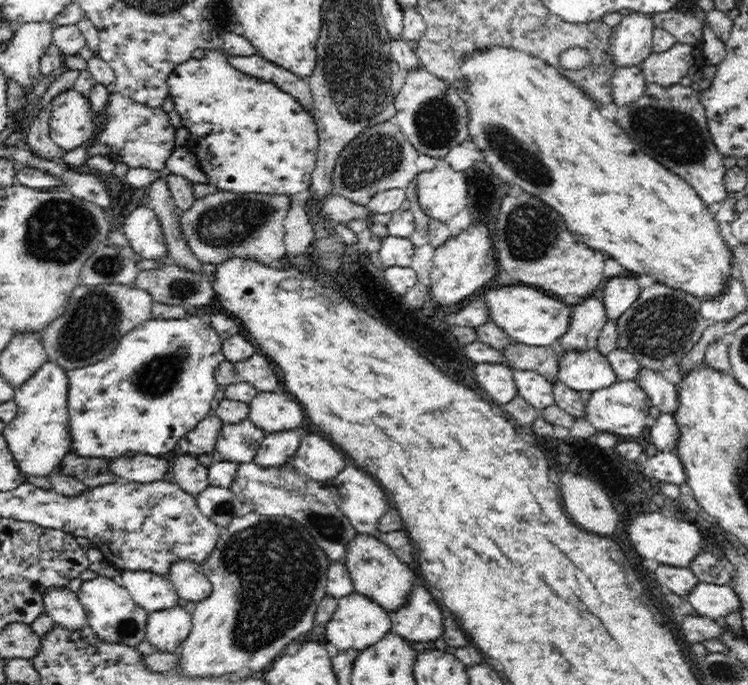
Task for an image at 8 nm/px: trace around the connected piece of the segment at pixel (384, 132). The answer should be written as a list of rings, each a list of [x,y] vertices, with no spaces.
[[[394,120],[372,126],[351,140],[338,156],[332,174],[333,194],[344,196],[352,203],[368,206],[370,200],[380,192],[405,189],[418,174],[418,154]]]

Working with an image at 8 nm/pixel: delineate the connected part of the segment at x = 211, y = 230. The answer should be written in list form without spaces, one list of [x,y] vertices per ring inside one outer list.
[[[215,191],[204,198],[196,199],[194,205],[186,212],[180,212],[179,220],[182,235],[186,237],[190,250],[202,263],[222,264],[230,258],[249,258],[261,262],[264,266],[270,266],[274,260],[280,260],[287,255],[285,243],[282,238],[285,235],[284,218],[292,208],[291,198],[288,196],[272,196],[272,194],[234,194],[232,192]]]

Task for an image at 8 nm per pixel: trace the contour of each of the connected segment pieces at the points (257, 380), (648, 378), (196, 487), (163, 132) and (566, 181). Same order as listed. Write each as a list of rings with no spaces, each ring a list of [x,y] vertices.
[[[255,352],[243,361],[235,362],[234,369],[236,369],[240,380],[249,382],[258,391],[279,391],[278,369],[266,358],[266,355],[260,352]]]
[[[641,367],[635,381],[660,412],[676,412],[679,403],[677,385],[668,382],[660,371]]]
[[[179,454],[171,466],[174,481],[182,490],[195,496],[200,494],[208,484],[208,467],[201,464],[195,455]]]
[[[74,89],[56,96],[51,103],[50,137],[65,151],[79,147],[94,137],[94,144],[109,146],[109,157],[124,162],[132,168],[164,170],[168,156],[174,150],[176,128],[170,124],[169,114],[162,107],[149,107],[124,97],[118,92],[109,94],[106,108],[98,115],[92,110],[90,100]]]
[[[495,46],[488,47],[486,50],[478,50],[478,52],[474,52],[474,54],[470,54],[468,58],[462,64],[462,77],[463,81],[466,84],[466,91],[461,93],[461,95],[465,98],[465,103],[467,104],[467,109],[470,114],[470,124],[468,126],[469,132],[469,140],[472,140],[474,144],[476,144],[477,148],[481,150],[483,155],[485,156],[485,161],[490,165],[490,168],[494,171],[494,174],[497,174],[502,182],[505,184],[514,184],[514,186],[520,186],[522,190],[526,190],[528,194],[532,194],[532,196],[536,196],[536,198],[542,198],[542,202],[546,202],[550,208],[554,208],[562,218],[564,218],[564,222],[566,222],[566,226],[568,226],[568,230],[574,234],[574,236],[578,236],[578,240],[582,240],[584,244],[588,244],[590,248],[594,248],[594,250],[600,250],[601,253],[604,253],[606,257],[610,256],[610,258],[616,259],[624,269],[633,272],[636,274],[636,277],[641,276],[642,274],[650,275],[654,278],[655,282],[666,284],[672,288],[683,290],[688,294],[694,295],[698,297],[700,300],[702,299],[713,299],[717,296],[720,296],[727,285],[727,280],[732,276],[732,270],[730,269],[730,255],[732,254],[732,241],[725,239],[720,235],[720,229],[718,228],[718,221],[714,219],[715,215],[711,214],[708,211],[708,207],[706,203],[700,199],[700,196],[690,187],[688,182],[670,172],[665,166],[662,166],[658,161],[654,160],[650,155],[644,154],[640,147],[624,132],[624,130],[614,121],[610,122],[608,118],[604,118],[602,114],[600,114],[601,107],[598,106],[598,103],[594,101],[594,99],[589,98],[574,82],[571,82],[568,78],[562,76],[554,66],[549,66],[542,58],[538,58],[538,56],[532,56],[532,54],[528,54],[528,52],[524,52],[524,50],[518,50],[518,48],[508,48],[503,46]]]

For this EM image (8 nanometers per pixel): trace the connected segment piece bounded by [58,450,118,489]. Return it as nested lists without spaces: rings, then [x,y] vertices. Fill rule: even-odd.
[[[70,450],[58,467],[62,473],[80,479],[87,489],[117,482],[110,473],[110,460],[107,458],[83,457]]]

